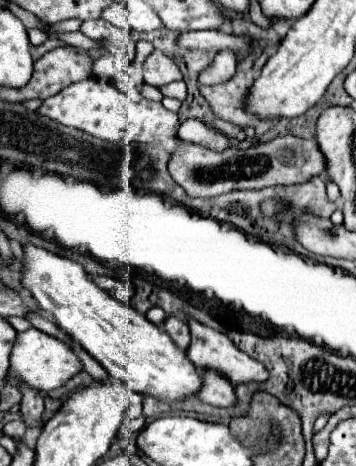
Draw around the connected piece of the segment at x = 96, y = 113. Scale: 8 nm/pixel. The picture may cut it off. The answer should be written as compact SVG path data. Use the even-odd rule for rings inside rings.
M86 78L70 84L52 98L46 98L36 112L58 124L84 130L90 136L108 140L112 144L162 144L168 138L174 138L180 126L178 114L166 110L162 102L146 100L140 94L124 94L104 78Z

